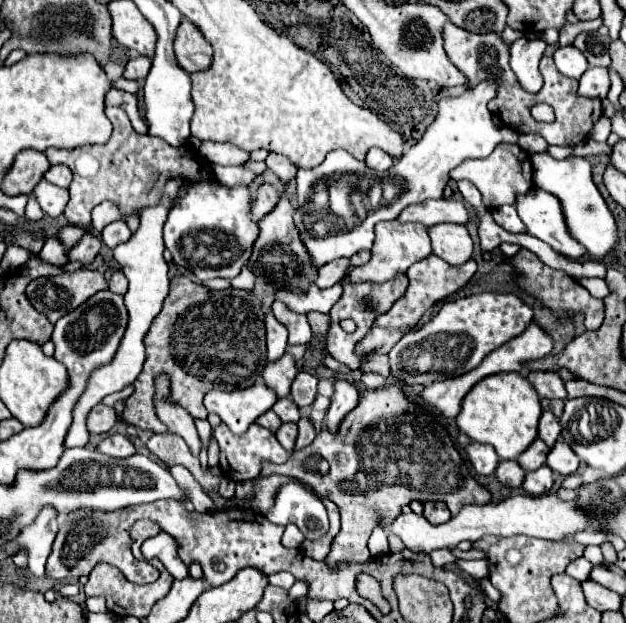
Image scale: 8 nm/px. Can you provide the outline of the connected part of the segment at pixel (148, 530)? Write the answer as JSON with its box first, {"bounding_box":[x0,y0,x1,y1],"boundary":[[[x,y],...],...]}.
{"bounding_box":[132,519,160,559],"boundary":[[[140,519],[134,523],[132,527],[132,541],[134,541],[134,555],[138,555],[140,559],[144,559],[144,555],[140,553],[140,545],[144,539],[148,537],[154,537],[160,533],[160,525],[158,523],[152,523],[150,519]]]}

